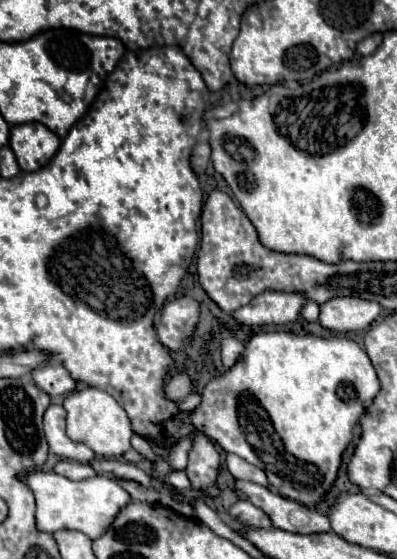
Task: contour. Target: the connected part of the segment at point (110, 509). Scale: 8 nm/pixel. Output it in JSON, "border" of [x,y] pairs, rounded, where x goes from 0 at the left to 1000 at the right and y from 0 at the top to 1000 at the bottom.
{"border":[[[73,843],[63,850],[63,864],[73,868],[93,896],[93,914],[88,914],[93,946],[113,953],[179,946],[179,950],[204,950],[229,964],[244,964],[259,950],[270,950],[300,911],[330,896],[320,878],[310,878],[275,850],[239,850],[209,860],[174,860],[144,846]]]}

